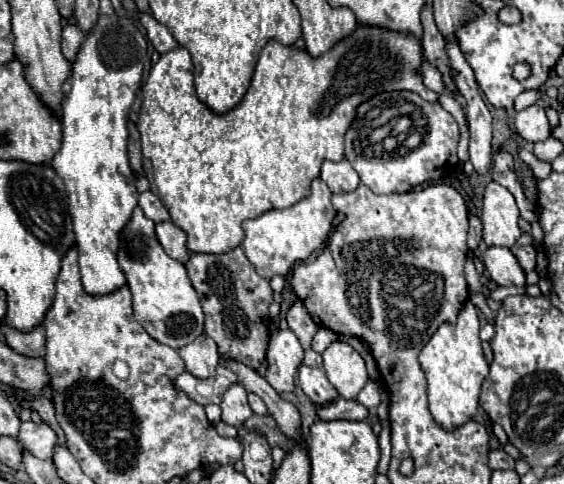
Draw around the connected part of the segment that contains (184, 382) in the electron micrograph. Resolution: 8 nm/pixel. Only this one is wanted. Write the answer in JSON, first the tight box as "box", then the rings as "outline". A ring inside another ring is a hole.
{"box":[176,364,238,406],"outline":[[[220,364],[214,372],[212,378],[203,379],[196,378],[189,372],[184,372],[182,376],[178,376],[176,386],[183,392],[186,392],[188,397],[203,406],[210,404],[220,405],[224,392],[232,386],[238,384],[238,376],[228,370],[224,364]]]}

